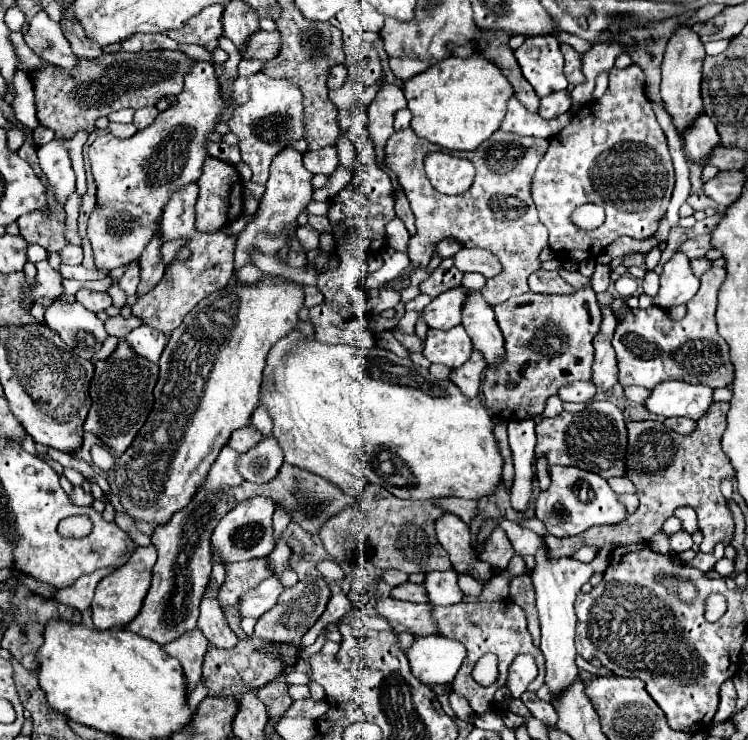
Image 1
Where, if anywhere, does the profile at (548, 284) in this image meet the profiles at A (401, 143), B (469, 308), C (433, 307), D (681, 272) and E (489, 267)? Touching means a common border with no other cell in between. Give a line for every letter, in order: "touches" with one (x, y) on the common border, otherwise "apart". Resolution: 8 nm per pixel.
A: touches (528, 278)
B: apart
C: apart
D: apart
E: apart

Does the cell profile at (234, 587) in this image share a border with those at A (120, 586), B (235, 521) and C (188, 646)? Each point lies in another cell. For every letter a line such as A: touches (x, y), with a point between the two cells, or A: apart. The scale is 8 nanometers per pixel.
A: apart
B: touches (246, 560)
C: apart

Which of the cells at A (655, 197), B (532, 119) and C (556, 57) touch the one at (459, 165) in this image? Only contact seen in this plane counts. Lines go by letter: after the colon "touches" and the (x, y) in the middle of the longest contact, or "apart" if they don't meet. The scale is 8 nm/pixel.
A: apart
B: apart
C: apart

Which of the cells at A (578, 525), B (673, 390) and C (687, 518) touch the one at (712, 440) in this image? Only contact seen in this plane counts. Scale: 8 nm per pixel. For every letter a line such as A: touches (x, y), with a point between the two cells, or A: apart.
A: touches (588, 530)
B: touches (706, 412)
C: touches (693, 510)

